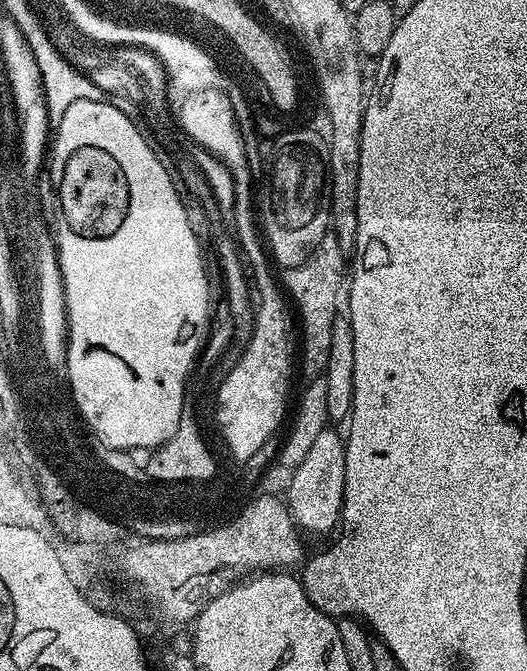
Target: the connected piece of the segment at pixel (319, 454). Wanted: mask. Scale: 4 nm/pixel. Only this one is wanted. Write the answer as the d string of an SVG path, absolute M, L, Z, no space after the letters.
M329 426L314 438L306 458L297 468L291 469L292 481L288 484L286 503L288 513L301 533L309 532L312 536L324 536L332 527L341 523L340 511L344 505L344 487L346 486L346 450L345 437L340 436Z

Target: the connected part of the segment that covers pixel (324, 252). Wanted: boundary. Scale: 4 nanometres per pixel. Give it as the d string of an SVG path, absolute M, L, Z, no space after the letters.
M329 234L322 238L322 242L318 242L308 259L298 266L283 269L282 275L283 291L292 295L291 303L296 303L295 315L300 315L300 332L304 335L305 377L319 377L330 358L330 330L334 326L334 318L338 315L336 295L339 292L341 295L346 284L346 253L338 246L338 238Z

